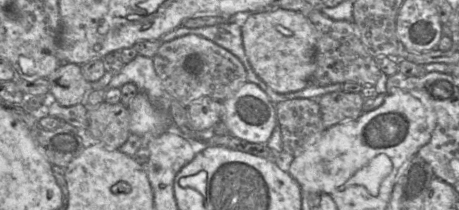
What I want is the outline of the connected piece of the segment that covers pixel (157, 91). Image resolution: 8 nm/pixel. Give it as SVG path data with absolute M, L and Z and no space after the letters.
M137 55L131 62L124 64L121 71L109 82L106 91L110 88L121 88L126 83L134 83L154 106L169 115L171 97L154 69L152 58Z

